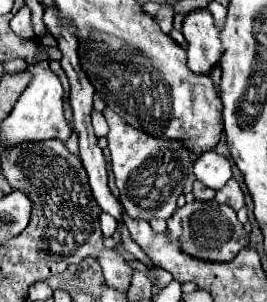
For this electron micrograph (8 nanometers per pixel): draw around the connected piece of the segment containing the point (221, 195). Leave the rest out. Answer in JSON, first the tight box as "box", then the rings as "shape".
{"box":[215,178,243,210],"shape":[[[231,178],[231,180],[225,184],[225,188],[217,190],[215,200],[217,200],[217,202],[221,202],[221,204],[231,206],[233,210],[243,208],[243,192],[241,192],[241,188],[239,188],[237,180],[235,180],[235,178]]]}

